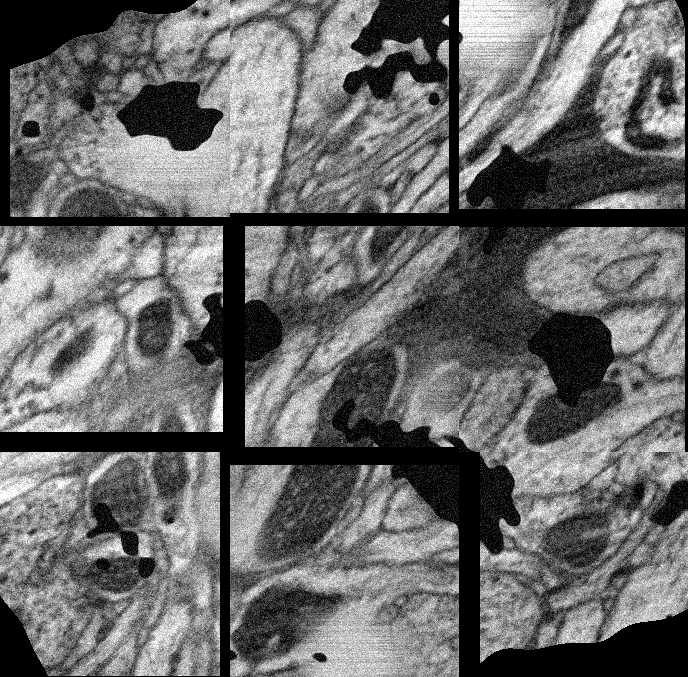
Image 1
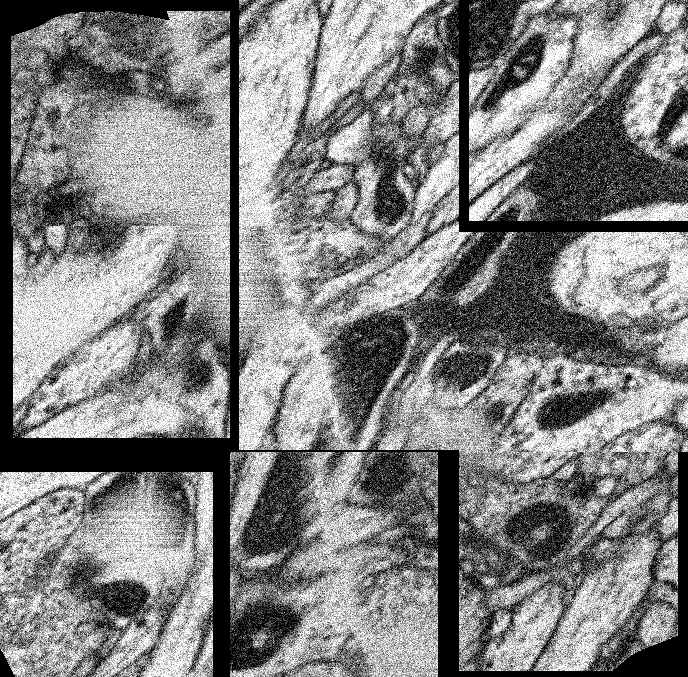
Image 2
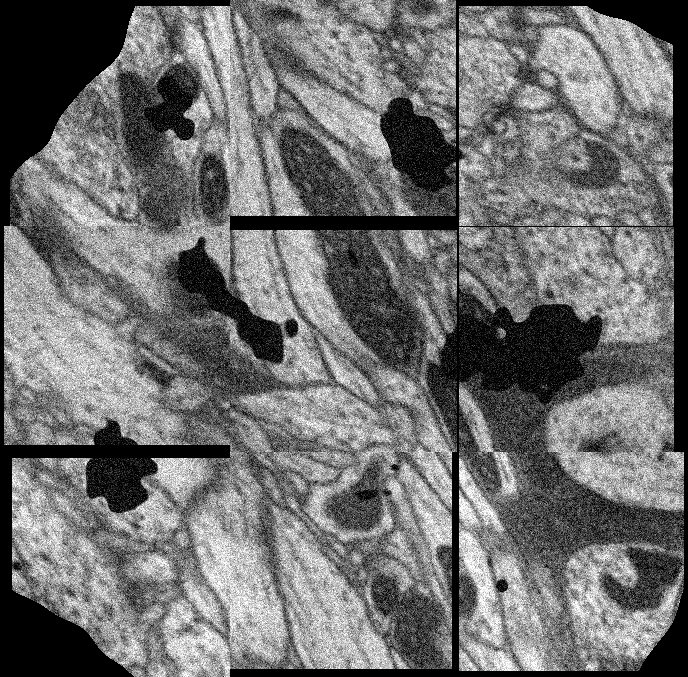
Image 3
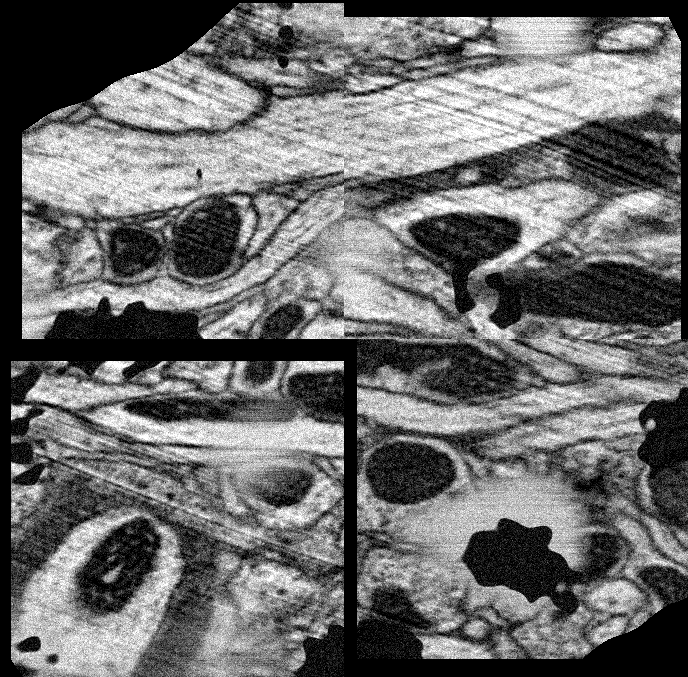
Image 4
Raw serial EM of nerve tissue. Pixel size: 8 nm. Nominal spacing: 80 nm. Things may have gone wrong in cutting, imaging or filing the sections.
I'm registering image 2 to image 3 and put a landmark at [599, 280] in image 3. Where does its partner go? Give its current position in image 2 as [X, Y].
[589, 421]

